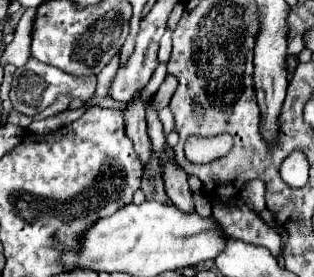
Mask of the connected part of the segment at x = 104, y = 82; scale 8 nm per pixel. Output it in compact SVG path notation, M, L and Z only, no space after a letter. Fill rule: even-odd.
M118 56L98 74L98 88L96 88L96 96L106 96L114 78L116 78L116 72L118 72L120 64L118 64Z

